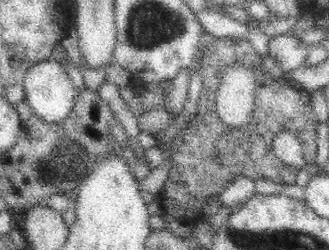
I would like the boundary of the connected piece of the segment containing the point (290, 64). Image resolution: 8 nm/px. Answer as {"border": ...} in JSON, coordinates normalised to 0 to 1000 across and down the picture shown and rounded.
{"border":[[[888,140],[821,152],[818,220],[836,236],[857,292],[933,264],[942,228],[942,176]]]}

